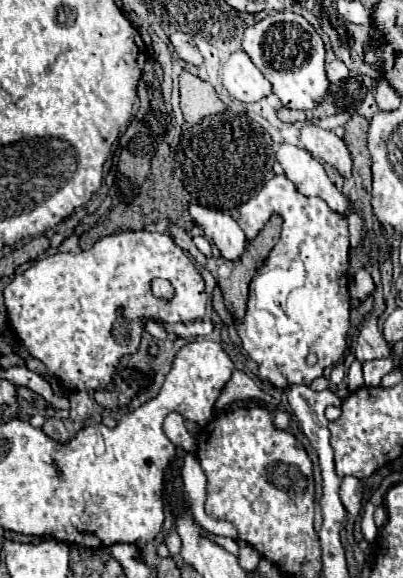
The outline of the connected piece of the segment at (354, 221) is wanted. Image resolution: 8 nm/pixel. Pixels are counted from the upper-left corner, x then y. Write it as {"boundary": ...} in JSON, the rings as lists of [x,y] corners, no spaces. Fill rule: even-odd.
{"boundary":[[[350,213],[346,219],[348,219],[348,227],[350,227],[350,245],[358,247],[358,243],[360,243],[360,229],[362,229],[362,217],[358,213]]]}

